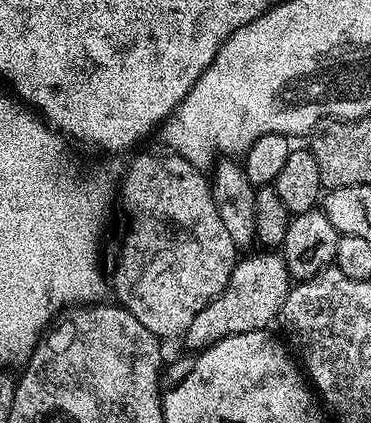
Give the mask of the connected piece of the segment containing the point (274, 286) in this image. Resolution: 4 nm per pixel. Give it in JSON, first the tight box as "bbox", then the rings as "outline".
{"bbox":[181,254,293,349],"outline":[[[263,254],[267,255],[251,255],[248,259],[240,258],[236,262],[223,292],[216,299],[211,299],[209,305],[205,305],[205,309],[201,309],[201,313],[193,317],[193,325],[189,325],[189,329],[183,332],[181,339],[191,346],[188,348],[202,349],[210,343],[216,343],[218,339],[261,331],[271,325],[267,323],[274,319],[276,322],[277,316],[283,310],[287,292],[293,286],[293,280],[287,272],[282,254]]]}

